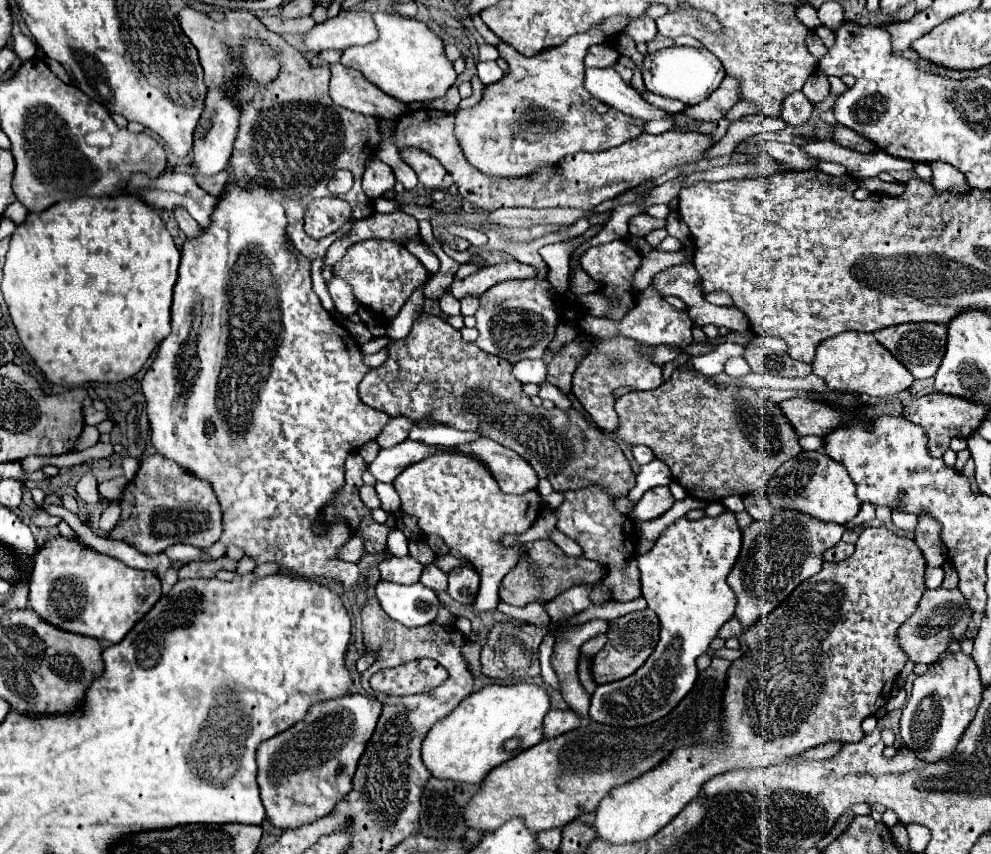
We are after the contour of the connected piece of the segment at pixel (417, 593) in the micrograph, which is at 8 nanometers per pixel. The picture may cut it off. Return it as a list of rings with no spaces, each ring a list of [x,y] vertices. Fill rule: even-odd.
[[[380,580],[376,584],[376,598],[382,610],[404,626],[426,626],[434,622],[438,614],[436,592],[420,582],[404,586]]]

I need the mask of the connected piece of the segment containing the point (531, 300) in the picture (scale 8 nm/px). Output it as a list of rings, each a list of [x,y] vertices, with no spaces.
[[[508,280],[492,286],[480,296],[480,308],[476,312],[476,328],[478,340],[476,344],[494,356],[500,356],[510,362],[520,362],[524,358],[542,358],[548,350],[548,344],[554,338],[556,326],[560,322],[560,308],[554,302],[554,288],[548,280]]]

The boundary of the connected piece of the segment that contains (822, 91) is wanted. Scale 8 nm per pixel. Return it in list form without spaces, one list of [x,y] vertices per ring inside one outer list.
[[[816,70],[814,74],[810,74],[810,76],[808,76],[808,80],[806,80],[806,84],[804,84],[802,92],[804,92],[804,94],[806,94],[814,104],[822,102],[822,100],[828,96],[828,92],[830,92],[828,76],[826,76],[824,72]]]

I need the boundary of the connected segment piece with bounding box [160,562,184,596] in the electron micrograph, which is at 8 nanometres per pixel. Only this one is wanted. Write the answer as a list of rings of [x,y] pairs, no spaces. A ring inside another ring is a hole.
[[[172,562],[172,566],[168,568],[168,572],[164,574],[164,578],[160,578],[163,596],[168,594],[168,592],[172,590],[172,586],[176,584],[176,580],[178,580],[178,570],[180,570],[182,566],[184,566],[184,564],[180,564],[180,562]]]

